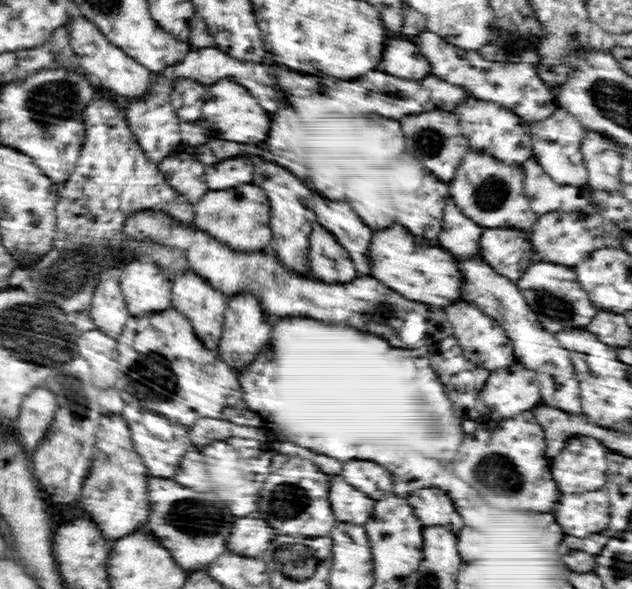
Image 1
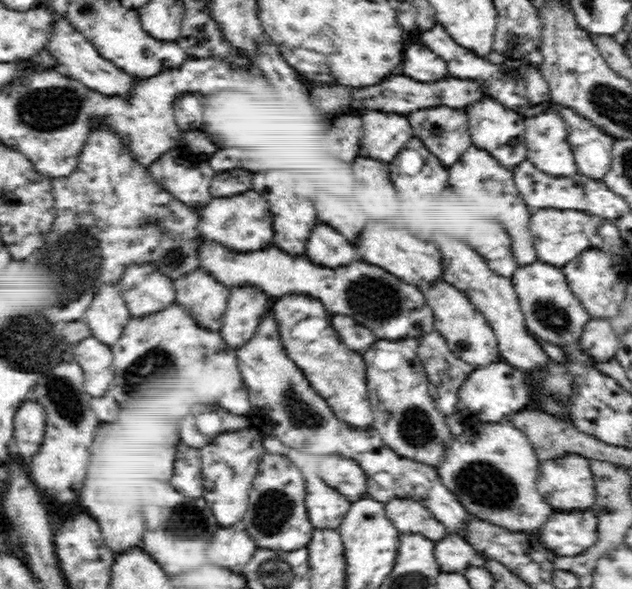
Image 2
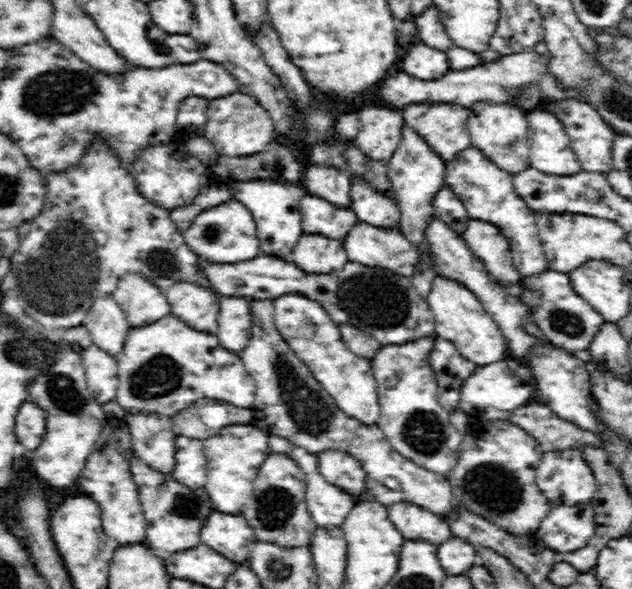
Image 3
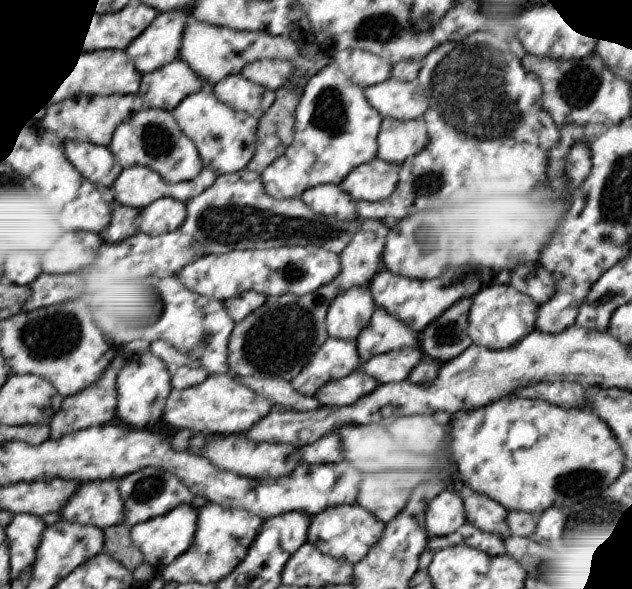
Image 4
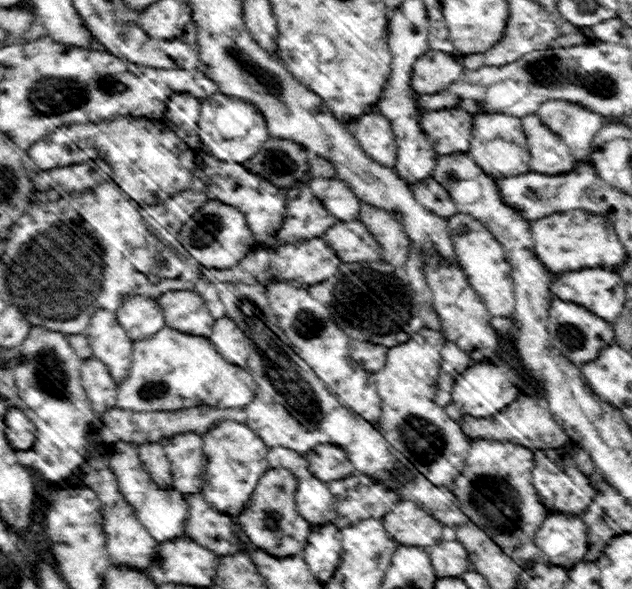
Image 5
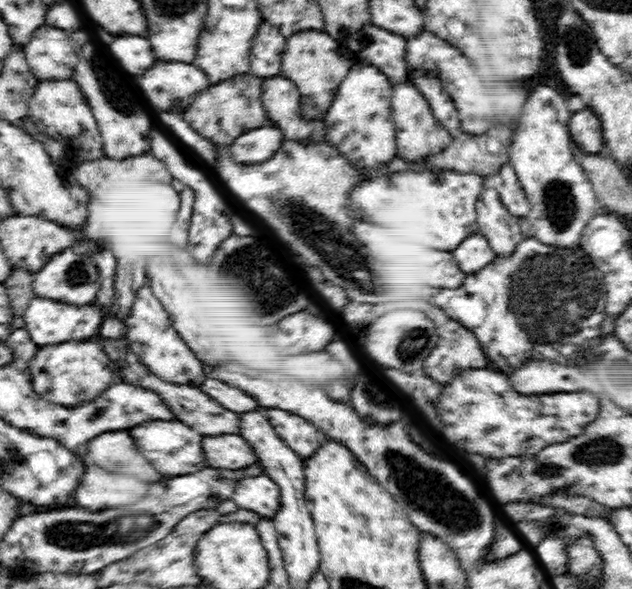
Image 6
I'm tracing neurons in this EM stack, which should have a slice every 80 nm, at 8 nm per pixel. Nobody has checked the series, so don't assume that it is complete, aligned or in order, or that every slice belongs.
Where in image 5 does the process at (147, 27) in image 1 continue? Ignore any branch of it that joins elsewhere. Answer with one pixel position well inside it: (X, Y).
(120, 29)

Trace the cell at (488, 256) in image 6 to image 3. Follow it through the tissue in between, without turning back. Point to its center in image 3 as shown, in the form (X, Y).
(143, 302)

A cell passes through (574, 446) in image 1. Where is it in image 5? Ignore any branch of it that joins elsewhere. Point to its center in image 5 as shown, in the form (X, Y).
(563, 488)

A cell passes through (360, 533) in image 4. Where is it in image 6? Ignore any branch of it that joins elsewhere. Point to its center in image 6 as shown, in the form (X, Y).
(169, 444)

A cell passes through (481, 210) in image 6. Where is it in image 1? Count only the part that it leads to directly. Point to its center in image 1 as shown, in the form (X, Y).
(109, 314)

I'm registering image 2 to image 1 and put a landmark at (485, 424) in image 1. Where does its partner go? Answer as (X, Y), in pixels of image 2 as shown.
(469, 426)

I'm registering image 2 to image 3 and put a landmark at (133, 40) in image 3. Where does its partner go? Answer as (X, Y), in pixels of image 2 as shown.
(121, 52)

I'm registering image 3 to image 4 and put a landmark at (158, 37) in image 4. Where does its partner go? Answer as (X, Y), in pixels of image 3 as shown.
(186, 567)

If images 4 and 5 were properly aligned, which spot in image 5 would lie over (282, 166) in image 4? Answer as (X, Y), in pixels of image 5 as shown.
(227, 393)

